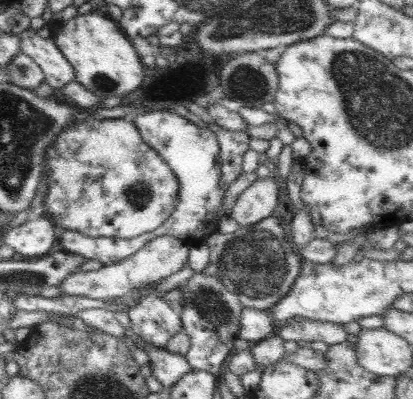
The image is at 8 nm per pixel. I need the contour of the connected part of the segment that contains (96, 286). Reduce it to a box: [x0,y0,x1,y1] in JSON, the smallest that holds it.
[58,236,189,301]

